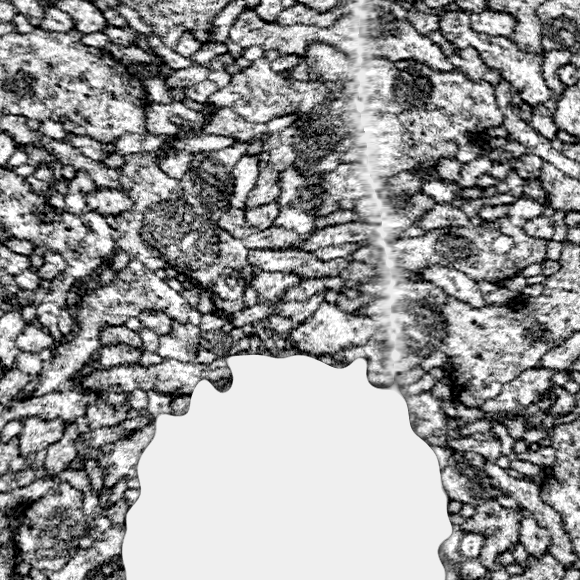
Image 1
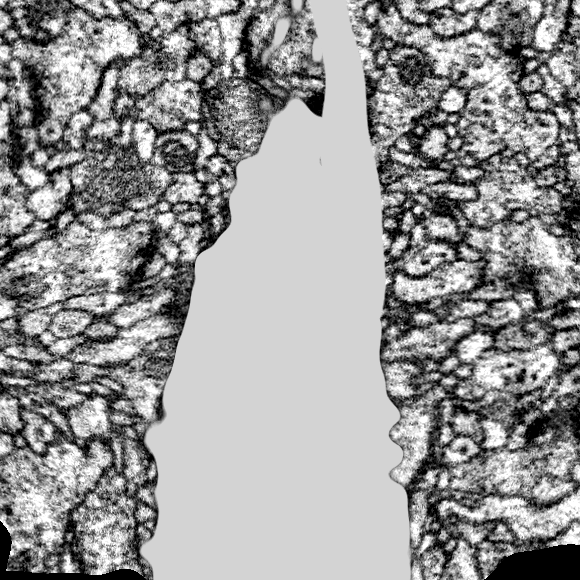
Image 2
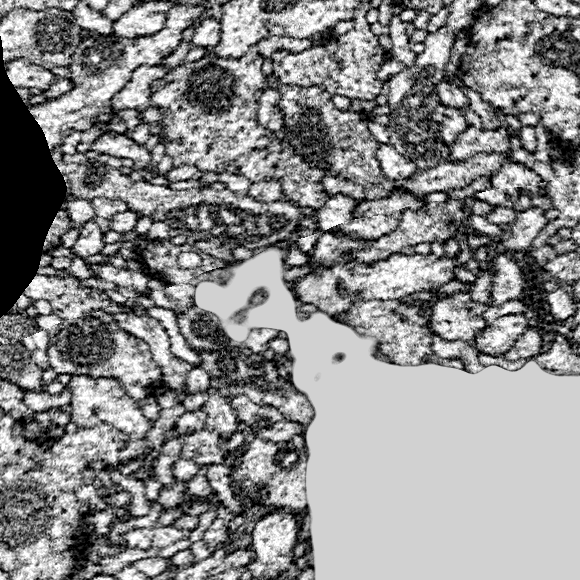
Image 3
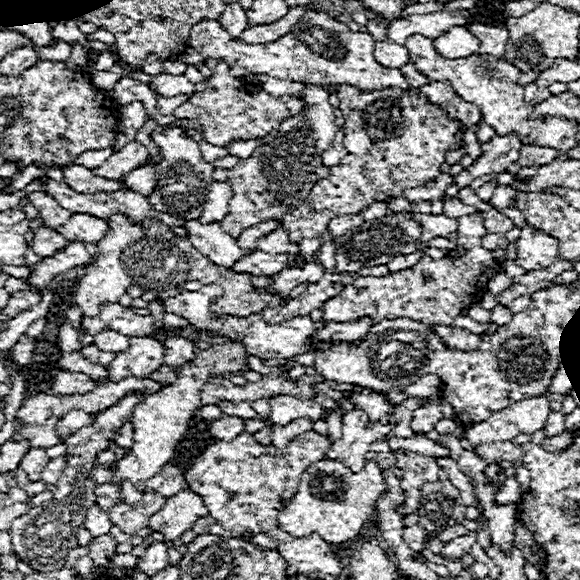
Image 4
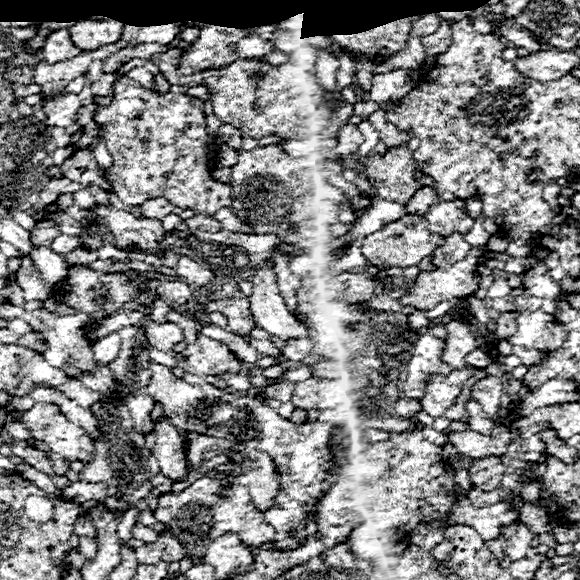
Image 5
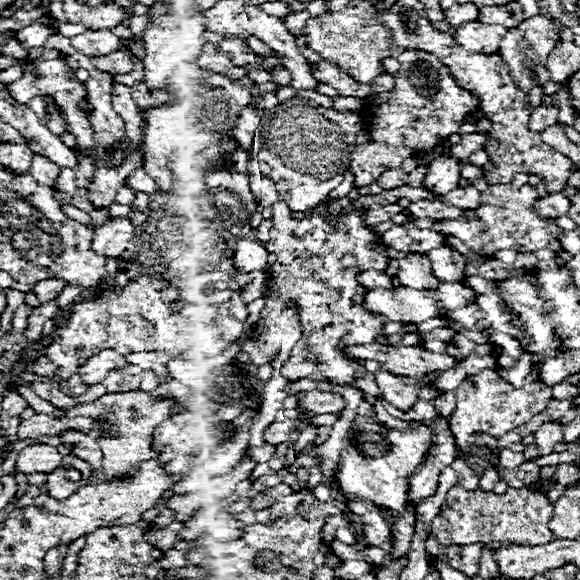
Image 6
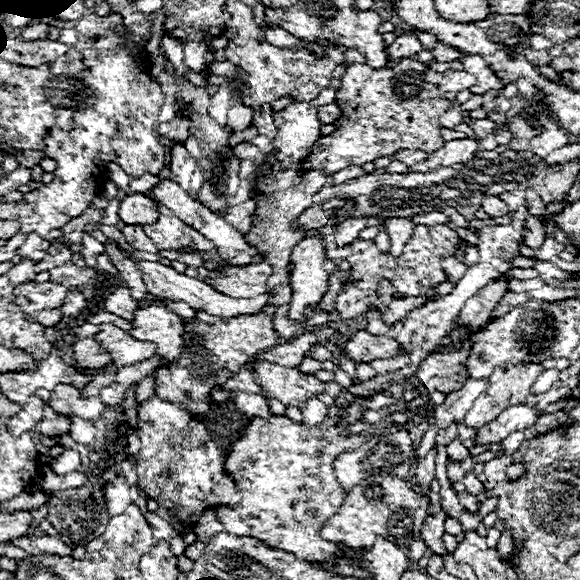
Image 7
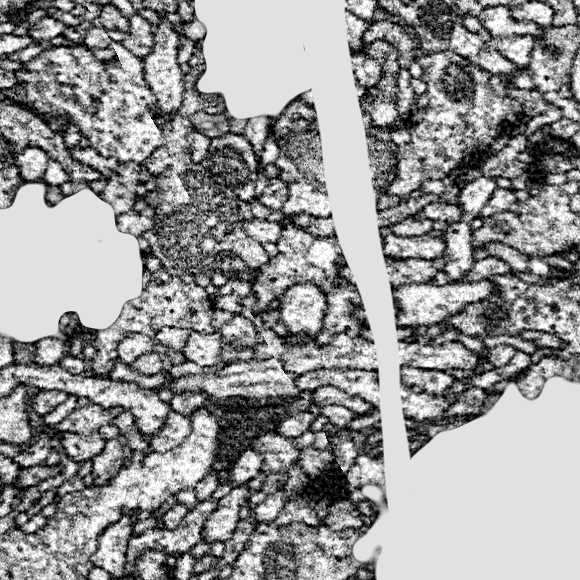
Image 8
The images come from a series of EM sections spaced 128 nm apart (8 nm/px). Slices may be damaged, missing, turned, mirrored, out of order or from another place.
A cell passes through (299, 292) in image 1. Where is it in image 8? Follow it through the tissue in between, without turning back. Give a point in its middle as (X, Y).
(399, 272)

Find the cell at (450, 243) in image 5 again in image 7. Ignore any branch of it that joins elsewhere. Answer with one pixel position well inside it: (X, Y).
(137, 240)

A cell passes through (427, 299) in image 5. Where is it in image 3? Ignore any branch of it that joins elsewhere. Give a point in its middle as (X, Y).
(333, 290)

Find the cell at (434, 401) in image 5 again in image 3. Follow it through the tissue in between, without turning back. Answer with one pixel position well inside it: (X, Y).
(495, 340)

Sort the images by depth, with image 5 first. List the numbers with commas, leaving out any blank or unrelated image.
5, 7, 3, 4, 1, 8, 6, 2

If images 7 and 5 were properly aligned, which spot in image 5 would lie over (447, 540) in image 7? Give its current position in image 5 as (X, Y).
(136, 538)

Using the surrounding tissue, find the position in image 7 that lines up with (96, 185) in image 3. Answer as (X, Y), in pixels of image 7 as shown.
(524, 176)

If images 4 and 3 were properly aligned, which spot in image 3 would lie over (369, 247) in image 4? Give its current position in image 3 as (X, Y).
(236, 226)

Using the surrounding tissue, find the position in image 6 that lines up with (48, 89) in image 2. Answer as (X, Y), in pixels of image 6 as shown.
(95, 151)

